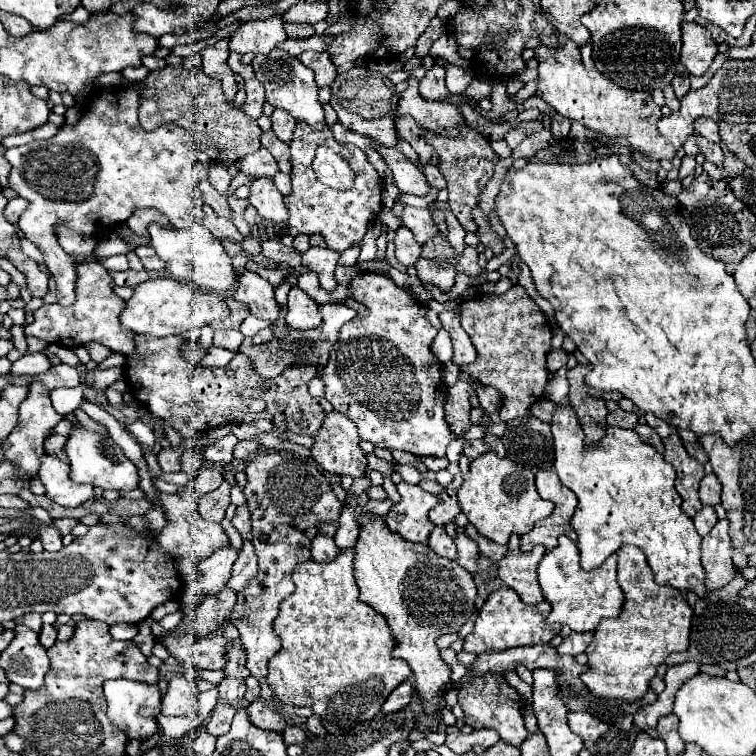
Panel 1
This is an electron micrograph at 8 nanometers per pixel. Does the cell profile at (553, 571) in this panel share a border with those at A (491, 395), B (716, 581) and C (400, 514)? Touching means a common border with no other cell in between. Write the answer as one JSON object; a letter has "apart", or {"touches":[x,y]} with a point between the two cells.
{"A":"apart","B":"apart","C":"apart"}

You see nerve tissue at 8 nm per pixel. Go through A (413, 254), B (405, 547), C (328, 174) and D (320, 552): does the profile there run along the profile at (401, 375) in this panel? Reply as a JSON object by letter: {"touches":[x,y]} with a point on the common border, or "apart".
{"A":"apart","B":"apart","C":"apart","D":"apart"}

